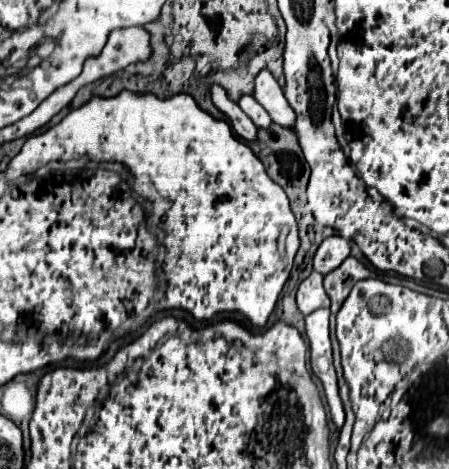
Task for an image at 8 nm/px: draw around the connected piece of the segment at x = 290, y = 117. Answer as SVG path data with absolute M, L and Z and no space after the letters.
M267 70L259 72L255 78L255 100L269 112L275 124L291 130L295 128L295 110L289 106L283 88Z

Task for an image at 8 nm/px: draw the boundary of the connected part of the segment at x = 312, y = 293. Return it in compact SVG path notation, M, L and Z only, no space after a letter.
M311 272L297 290L297 306L307 316L313 310L329 308L329 296L323 288L323 274Z

